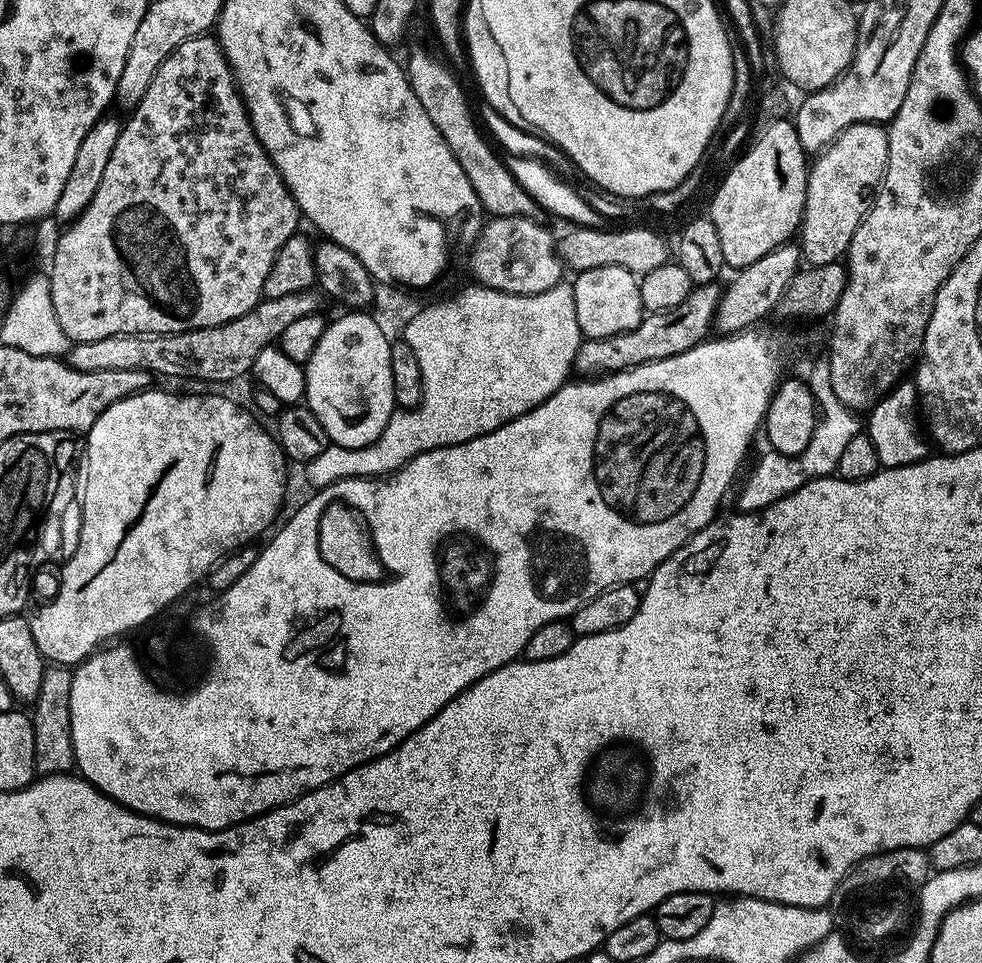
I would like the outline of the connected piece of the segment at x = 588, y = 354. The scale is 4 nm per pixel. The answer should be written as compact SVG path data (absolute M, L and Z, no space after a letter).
M716 282L697 284L686 302L682 302L682 306L674 306L665 312L647 313L633 332L623 332L597 340L581 339L575 371L584 378L599 378L607 376L609 372L622 372L626 368L637 368L639 364L649 364L651 360L677 356L704 343L714 328L721 291L721 285Z

